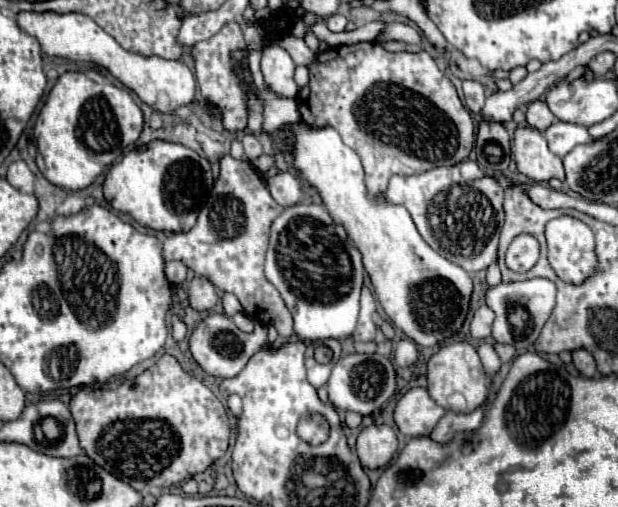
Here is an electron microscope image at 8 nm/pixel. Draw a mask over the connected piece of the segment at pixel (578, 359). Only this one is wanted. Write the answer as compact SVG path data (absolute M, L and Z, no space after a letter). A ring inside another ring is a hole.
M572 350L572 362L574 366L578 368L580 374L592 378L596 376L596 362L594 362L594 356L588 352L588 350Z

